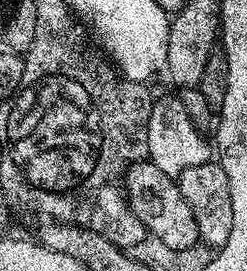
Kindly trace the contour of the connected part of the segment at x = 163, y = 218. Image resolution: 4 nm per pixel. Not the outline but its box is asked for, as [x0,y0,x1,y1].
[124,162,199,252]

